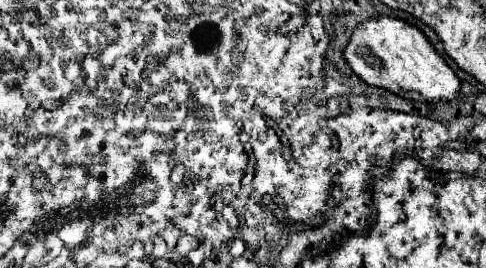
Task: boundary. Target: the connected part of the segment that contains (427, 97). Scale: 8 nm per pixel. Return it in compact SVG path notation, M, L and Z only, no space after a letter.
M368 18L356 26L344 48L344 60L366 84L386 88L398 96L418 102L454 100L460 92L460 80L454 70L436 54L430 40L416 26L392 18Z

